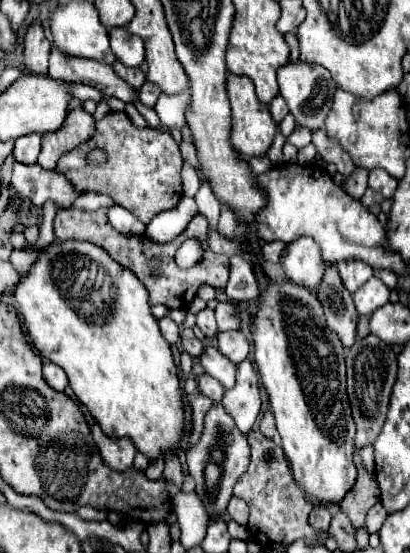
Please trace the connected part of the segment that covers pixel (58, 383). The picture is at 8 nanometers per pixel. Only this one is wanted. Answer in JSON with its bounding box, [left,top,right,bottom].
[44,363,68,391]

